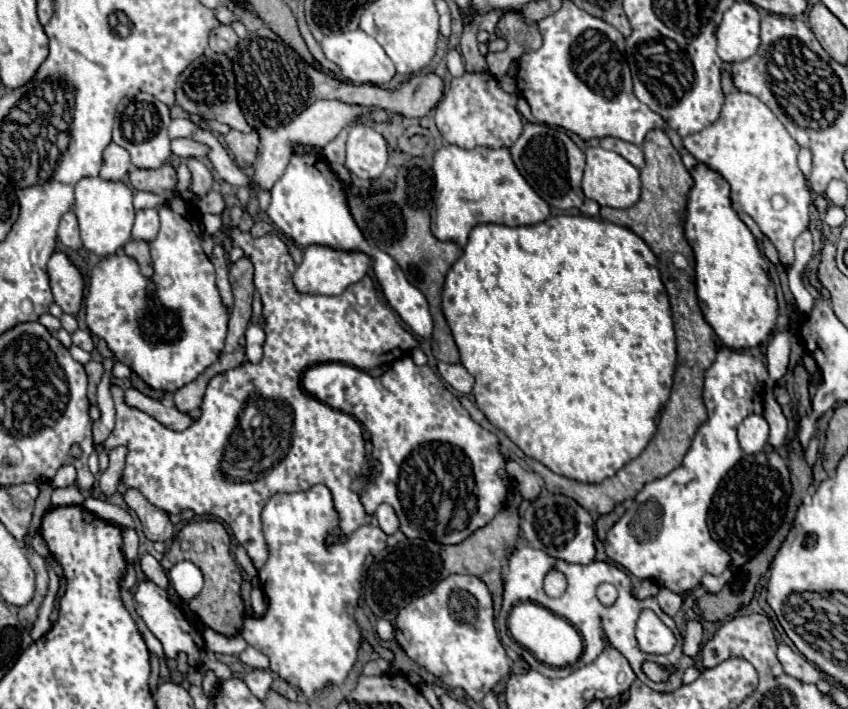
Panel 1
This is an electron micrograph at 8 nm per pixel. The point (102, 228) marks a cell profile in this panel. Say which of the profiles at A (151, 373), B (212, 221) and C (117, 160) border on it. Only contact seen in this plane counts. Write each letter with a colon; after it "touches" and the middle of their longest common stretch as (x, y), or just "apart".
A: touches (110, 254)
B: apart
C: touches (111, 180)

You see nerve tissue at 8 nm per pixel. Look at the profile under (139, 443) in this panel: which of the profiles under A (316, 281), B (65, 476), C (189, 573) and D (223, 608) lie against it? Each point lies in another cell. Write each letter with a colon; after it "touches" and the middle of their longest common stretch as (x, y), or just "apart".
A: touches (322, 294)
B: apart
C: apart
D: touches (222, 523)

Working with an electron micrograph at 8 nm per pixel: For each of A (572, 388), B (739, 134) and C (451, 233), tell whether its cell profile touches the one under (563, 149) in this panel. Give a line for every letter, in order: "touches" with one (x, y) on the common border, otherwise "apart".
A: touches (563, 212)
B: apart
C: touches (527, 181)

